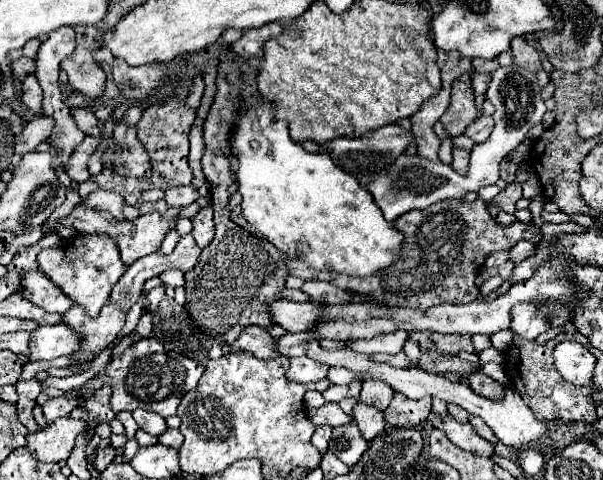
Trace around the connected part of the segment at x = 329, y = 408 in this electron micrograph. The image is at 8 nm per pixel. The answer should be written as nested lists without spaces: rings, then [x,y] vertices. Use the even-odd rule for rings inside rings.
[[[325,403],[319,409],[309,409],[307,417],[309,417],[309,421],[313,421],[313,425],[331,425],[331,427],[337,427],[337,425],[351,423],[349,415],[343,413],[343,409],[339,407],[339,403]]]

